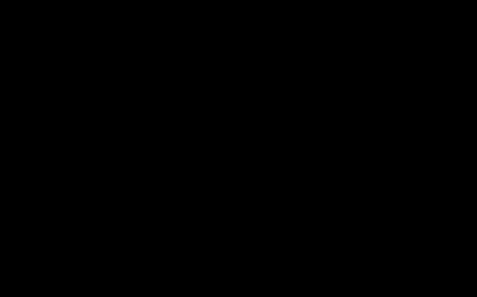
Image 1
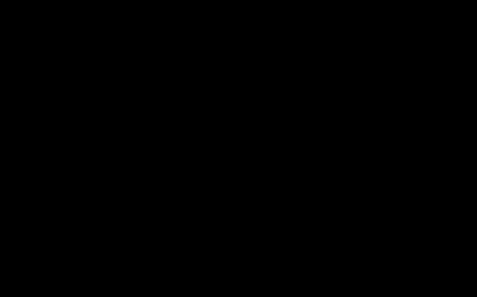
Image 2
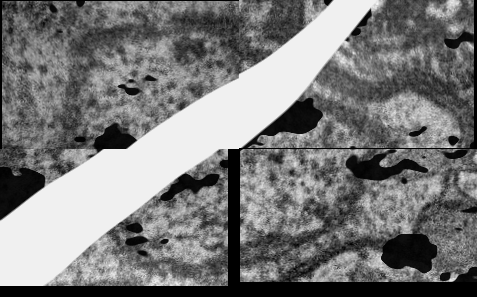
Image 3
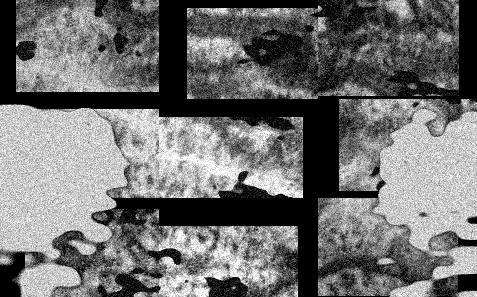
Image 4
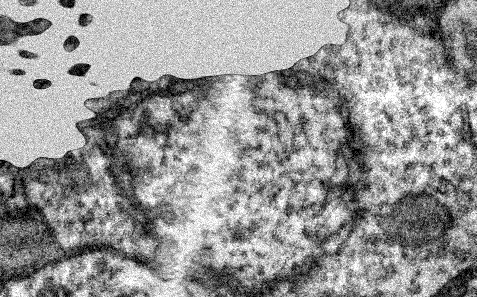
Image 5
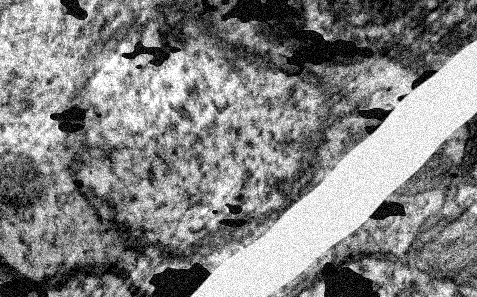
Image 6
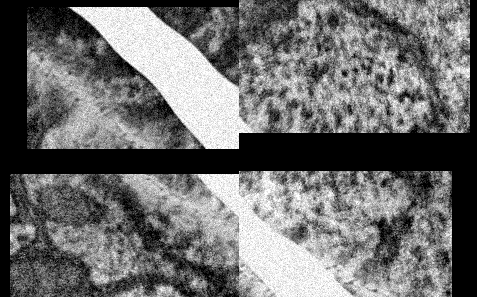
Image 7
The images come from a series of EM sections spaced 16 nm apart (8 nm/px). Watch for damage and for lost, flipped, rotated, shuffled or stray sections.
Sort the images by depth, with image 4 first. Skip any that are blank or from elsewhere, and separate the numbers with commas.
4, 5, 6, 3, 7

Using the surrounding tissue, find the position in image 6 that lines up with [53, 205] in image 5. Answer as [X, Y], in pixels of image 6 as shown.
[414, 213]

